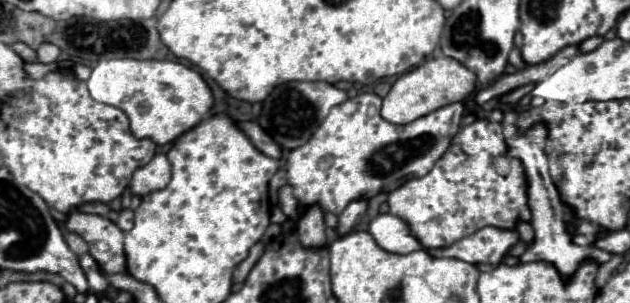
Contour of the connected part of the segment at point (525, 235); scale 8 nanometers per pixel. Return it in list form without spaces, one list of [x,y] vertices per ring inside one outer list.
[[[517,217],[517,223],[515,223],[515,227],[513,227],[513,229],[517,229],[521,241],[525,241],[525,243],[529,243],[529,245],[531,245],[533,241],[535,243],[531,219],[529,219],[529,221],[525,221],[525,217]]]

